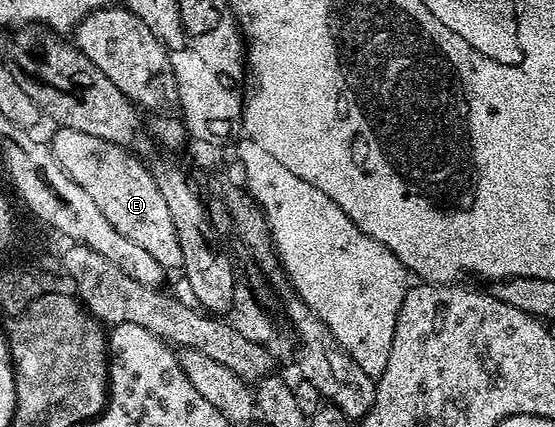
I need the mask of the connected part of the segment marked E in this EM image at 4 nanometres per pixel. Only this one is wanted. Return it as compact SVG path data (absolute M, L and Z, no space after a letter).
M57 127L54 132L51 146L59 165L63 165L67 174L87 189L87 194L95 205L99 205L103 217L107 217L107 221L111 221L123 237L131 237L135 245L147 249L159 265L166 269L180 268L183 249L179 249L179 237L171 221L171 212L163 201L163 193L159 193L159 185L155 185L152 170L129 155L133 153L126 148L91 137L91 133L79 133L66 127Z

